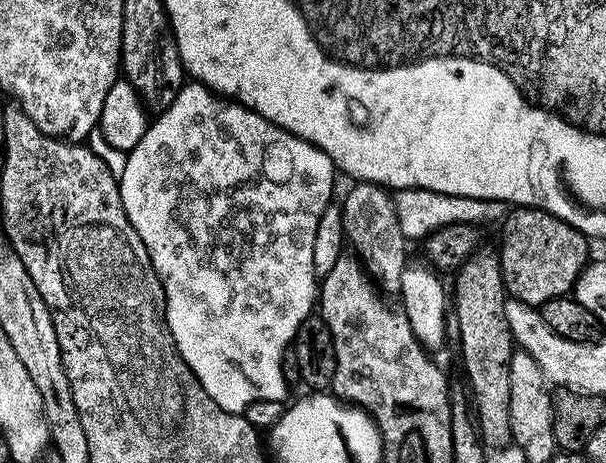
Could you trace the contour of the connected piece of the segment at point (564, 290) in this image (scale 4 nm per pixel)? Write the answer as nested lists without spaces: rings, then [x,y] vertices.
[[[533,206],[515,208],[501,223],[503,243],[497,246],[506,293],[519,302],[541,308],[549,300],[568,297],[589,263],[589,239],[565,220]]]

